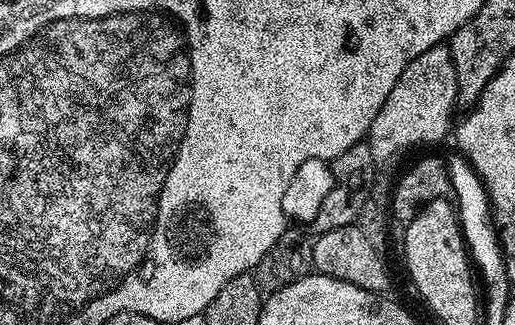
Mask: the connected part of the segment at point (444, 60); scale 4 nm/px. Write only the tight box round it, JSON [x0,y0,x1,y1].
[367,44,456,158]

